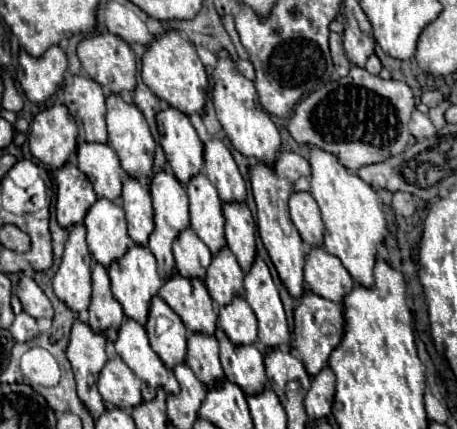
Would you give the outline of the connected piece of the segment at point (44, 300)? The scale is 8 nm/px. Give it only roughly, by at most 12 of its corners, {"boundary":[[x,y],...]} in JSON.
{"boundary":[[22,277],[16,297],[34,319],[52,319],[54,309],[32,277]]}

